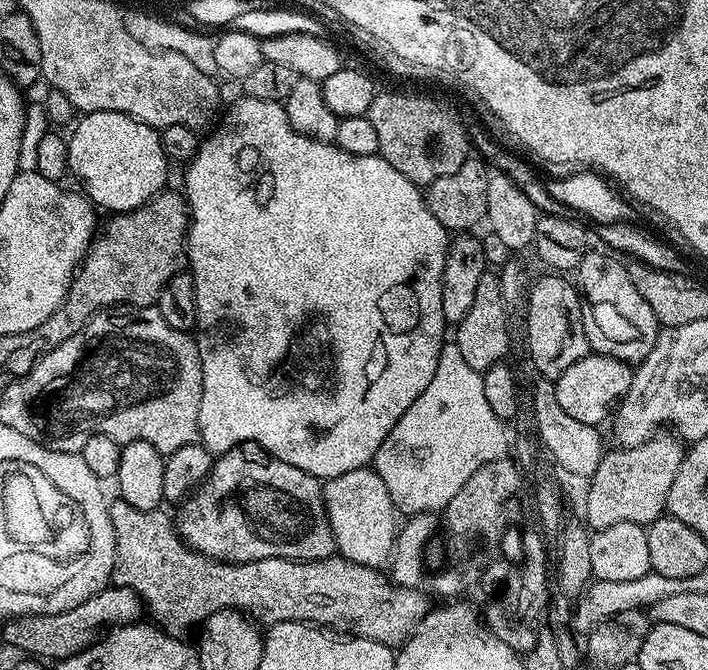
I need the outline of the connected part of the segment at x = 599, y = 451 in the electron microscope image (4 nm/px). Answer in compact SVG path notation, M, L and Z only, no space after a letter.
M537 379L537 384L532 388L531 423L534 425L535 435L539 443L556 459L556 464L564 472L572 476L584 476L590 478L594 470L598 470L598 462L605 454L606 445L600 441L601 429L595 424L578 422L558 406L556 397L556 385L551 380Z

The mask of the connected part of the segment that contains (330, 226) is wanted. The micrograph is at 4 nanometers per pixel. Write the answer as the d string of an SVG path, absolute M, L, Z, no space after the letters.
M241 95L241 100L224 116L209 140L188 161L183 195L188 201L187 267L194 282L198 318L194 329L196 349L202 362L202 406L198 410L199 443L209 452L229 452L235 444L257 444L274 458L298 466L323 482L338 478L349 470L369 467L378 446L394 430L398 418L414 406L414 398L430 386L438 358L445 346L446 325L442 314L442 274L450 243L447 228L430 214L425 193L411 184L383 156L355 156L335 144L323 144L298 134L286 118L283 103Z

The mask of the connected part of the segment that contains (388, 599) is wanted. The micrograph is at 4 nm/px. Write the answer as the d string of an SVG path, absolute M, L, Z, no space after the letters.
M119 498L113 499L109 503L110 521L114 522L114 542L116 543L116 557L114 558L114 570L112 572L111 583L122 588L133 588L140 595L140 603L150 615L151 623L155 624L160 631L167 636L183 637L184 632L188 632L192 627L203 625L205 620L210 618L210 614L214 614L218 610L226 610L227 608L235 608L238 612L243 612L245 616L253 621L259 622L264 626L276 624L279 620L303 620L313 626L323 626L328 630L335 630L340 634L357 636L358 638L366 638L374 642L382 642L389 646L402 646L424 623L424 616L430 610L429 597L423 596L420 588L400 588L397 584L393 584L391 579L381 569L371 568L370 566L362 566L358 562L350 562L345 560L343 556L337 554L326 558L325 560L287 560L286 558L262 558L254 562L246 562L245 564L230 564L222 560L213 560L211 556L203 556L201 552L185 544L180 537L177 525L170 517L164 513L164 510L151 512L150 510L138 510L134 506L130 506L125 500Z

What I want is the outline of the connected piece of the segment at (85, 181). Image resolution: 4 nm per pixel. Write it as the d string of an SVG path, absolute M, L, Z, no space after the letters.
M90 112L81 115L71 129L68 141L68 171L81 184L83 195L91 200L97 209L105 208L108 214L132 212L143 206L150 198L165 191L170 161L162 148L160 133L150 125L136 120L126 113Z

